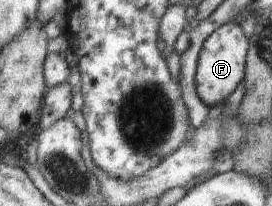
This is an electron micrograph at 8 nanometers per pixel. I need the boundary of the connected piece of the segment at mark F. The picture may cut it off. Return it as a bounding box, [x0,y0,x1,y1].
[195,22,249,106]

